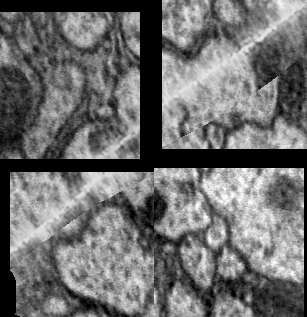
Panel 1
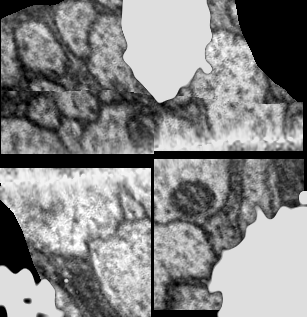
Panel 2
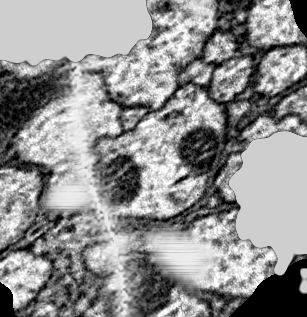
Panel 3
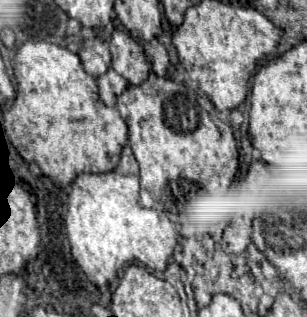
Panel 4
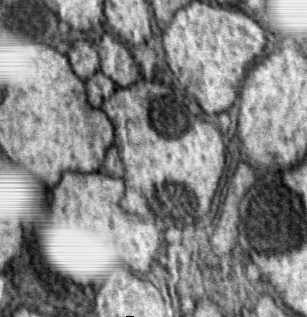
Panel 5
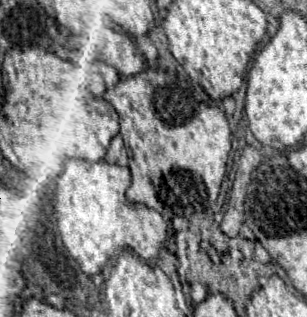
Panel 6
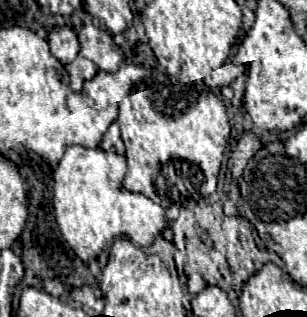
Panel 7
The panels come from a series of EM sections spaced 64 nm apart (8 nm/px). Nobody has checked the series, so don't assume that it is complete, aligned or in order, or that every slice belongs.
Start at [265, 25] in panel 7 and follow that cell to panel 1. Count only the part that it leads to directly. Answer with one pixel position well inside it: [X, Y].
[19, 208]

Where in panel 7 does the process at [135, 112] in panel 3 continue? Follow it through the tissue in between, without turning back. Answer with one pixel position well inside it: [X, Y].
[112, 142]

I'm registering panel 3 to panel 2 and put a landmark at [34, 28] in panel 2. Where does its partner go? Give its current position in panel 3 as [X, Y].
[304, 64]

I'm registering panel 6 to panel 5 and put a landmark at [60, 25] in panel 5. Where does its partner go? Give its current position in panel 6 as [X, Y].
[59, 29]

